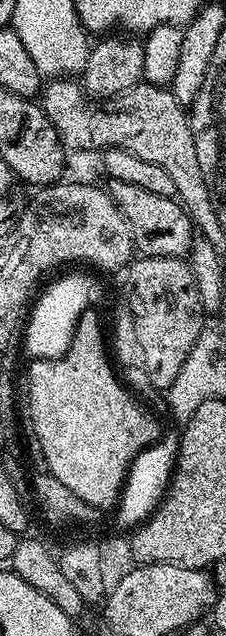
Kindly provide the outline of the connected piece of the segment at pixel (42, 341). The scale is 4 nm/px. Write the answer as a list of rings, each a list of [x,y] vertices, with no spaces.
[[[66,275],[52,282],[44,291],[31,308],[23,336],[22,347],[31,360],[58,359],[67,351],[80,317],[99,299],[102,287],[88,275]]]

